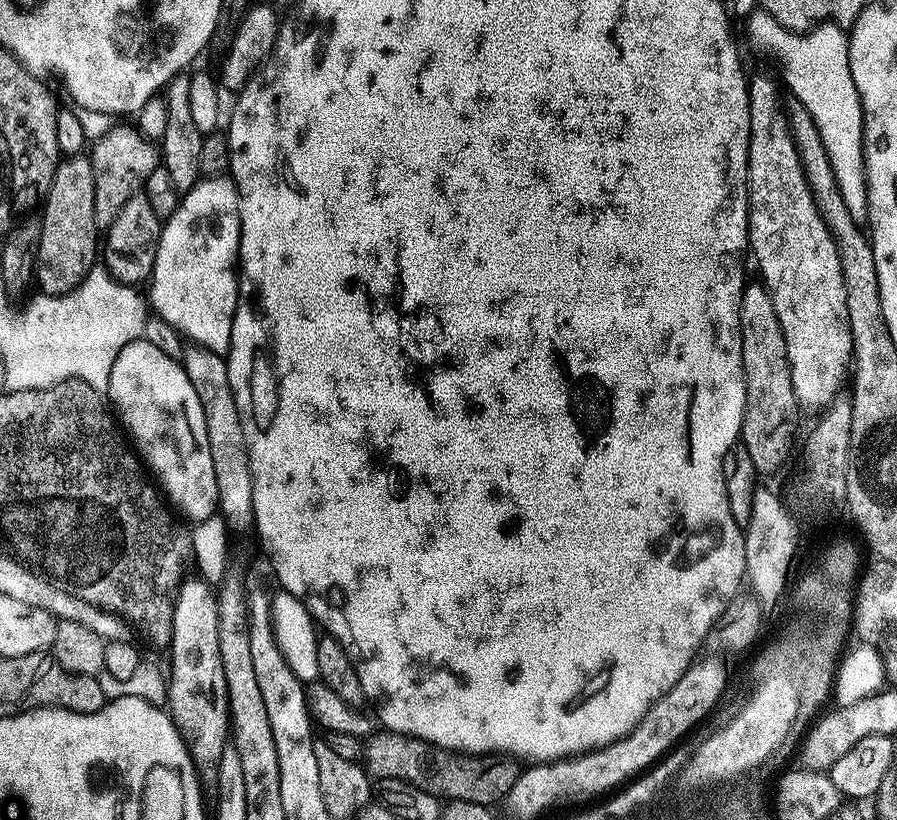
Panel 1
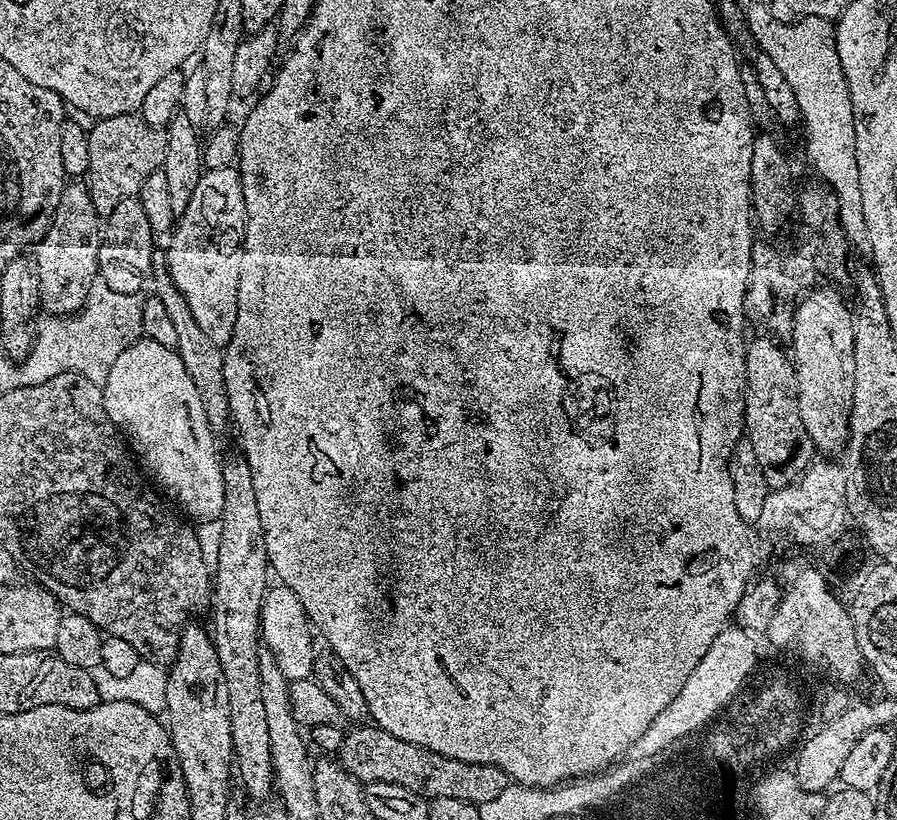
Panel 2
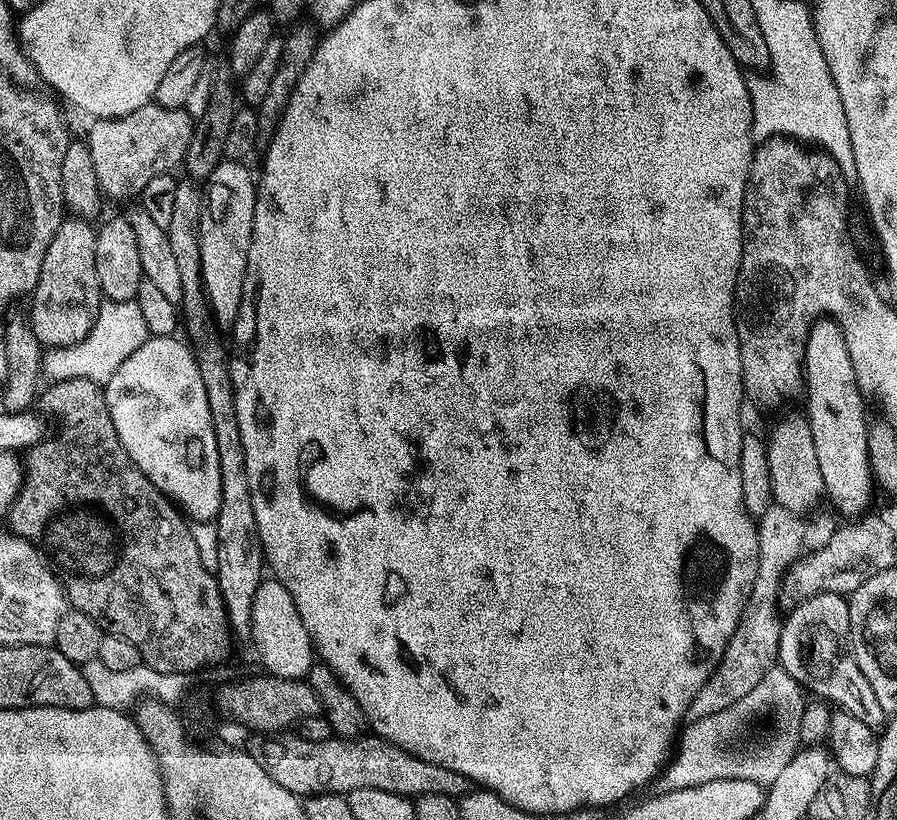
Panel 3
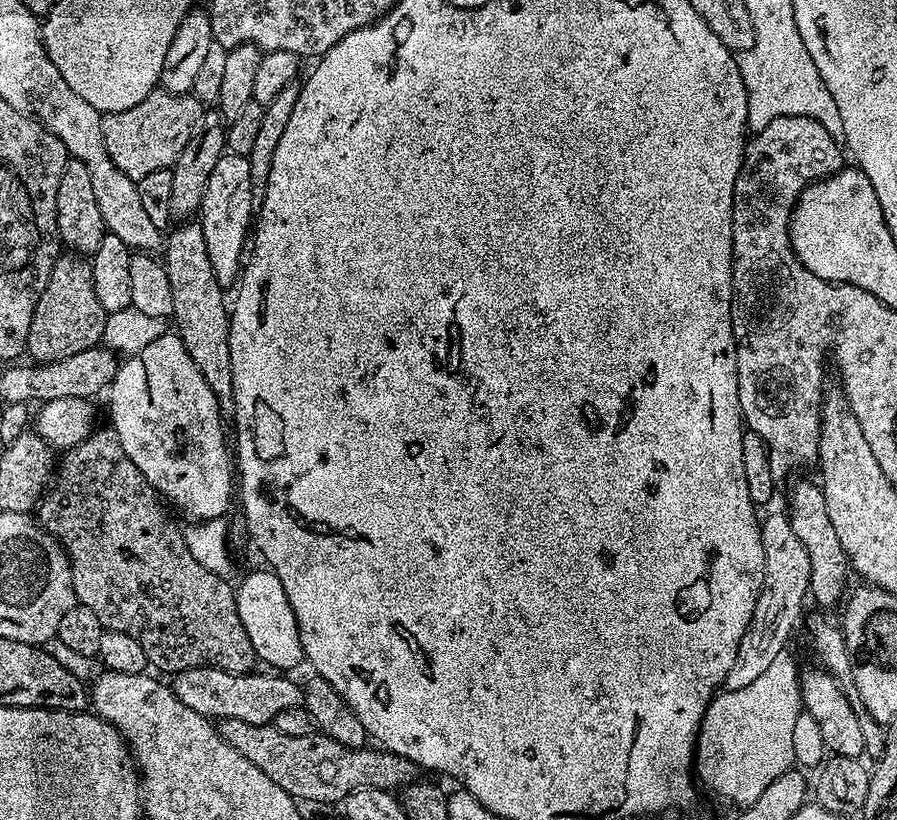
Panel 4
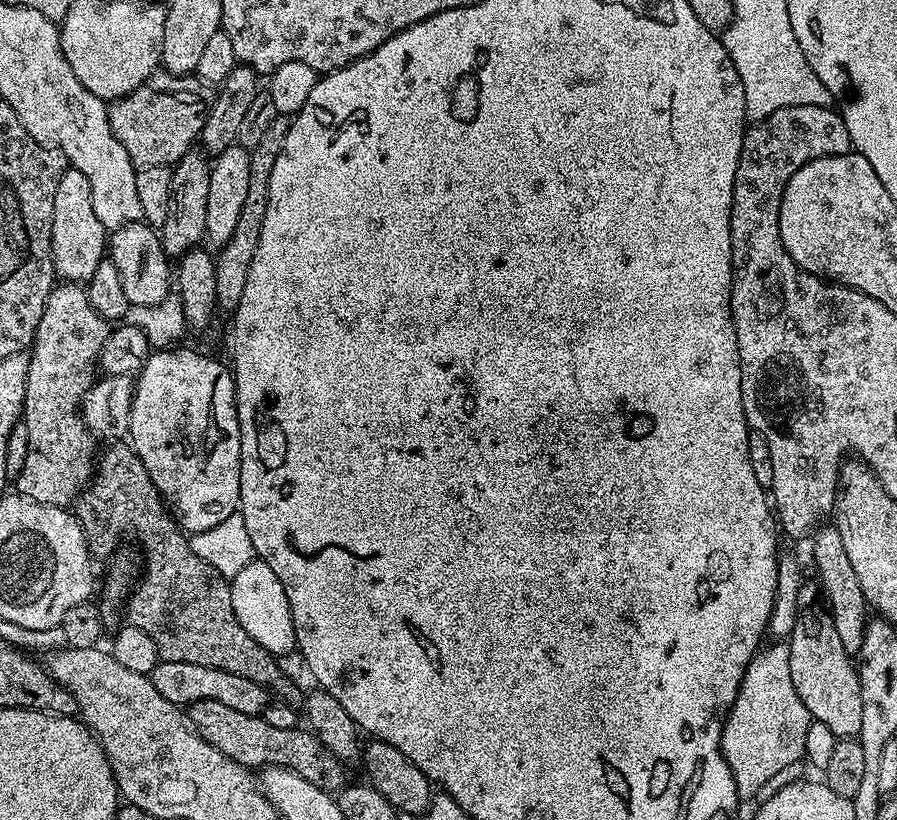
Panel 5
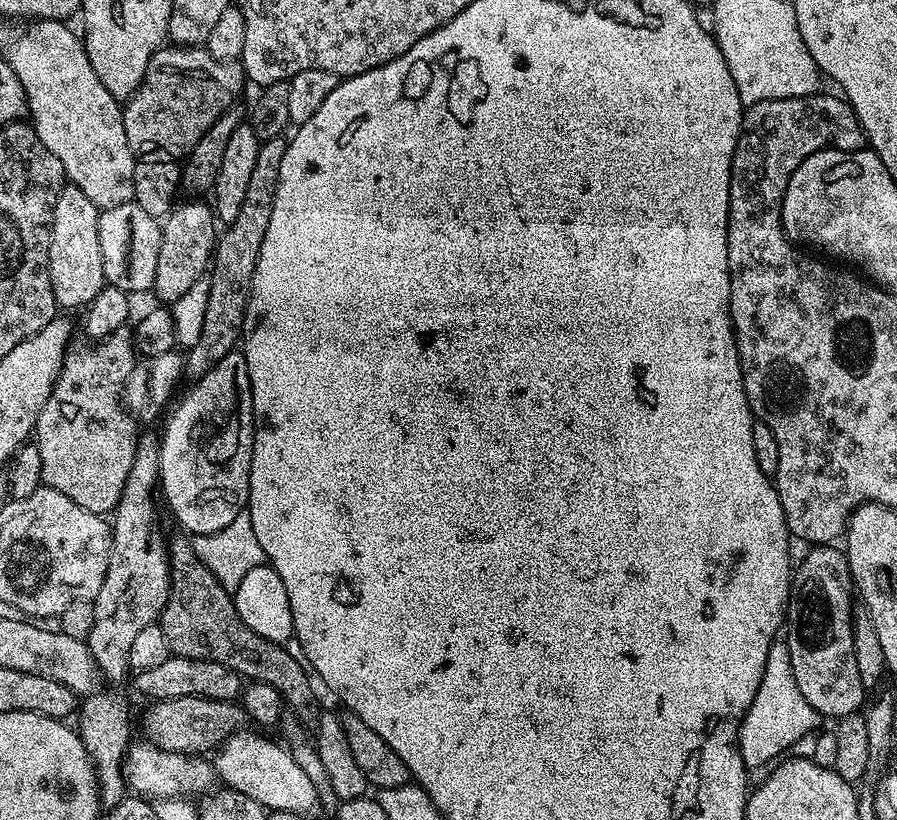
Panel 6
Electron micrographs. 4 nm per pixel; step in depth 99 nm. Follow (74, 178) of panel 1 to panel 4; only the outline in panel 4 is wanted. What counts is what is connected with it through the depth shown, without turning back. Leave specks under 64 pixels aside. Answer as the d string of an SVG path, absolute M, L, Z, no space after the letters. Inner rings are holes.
M72 258L76 260L57 259L56 265L50 270L50 278L46 282L46 290L42 290L42 294L38 298L38 306L34 310L34 318L30 322L30 334L28 335L27 355L32 355L33 361L46 364L52 360L62 360L69 356L78 354L87 348L93 348L99 345L104 339L104 327L108 321L108 313L102 310L102 302L98 302L98 298L94 298L94 290L92 289L91 279L84 280L68 280L68 272L85 271L86 264L80 258Z

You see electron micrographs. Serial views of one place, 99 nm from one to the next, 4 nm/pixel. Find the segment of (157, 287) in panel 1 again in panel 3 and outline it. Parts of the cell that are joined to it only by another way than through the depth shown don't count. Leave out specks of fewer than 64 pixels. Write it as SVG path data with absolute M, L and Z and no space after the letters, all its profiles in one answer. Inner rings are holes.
M221 159L220 165L208 175L202 192L204 212L200 216L200 273L208 311L212 313L217 329L228 330L235 324L248 273L257 181L244 166L238 160Z

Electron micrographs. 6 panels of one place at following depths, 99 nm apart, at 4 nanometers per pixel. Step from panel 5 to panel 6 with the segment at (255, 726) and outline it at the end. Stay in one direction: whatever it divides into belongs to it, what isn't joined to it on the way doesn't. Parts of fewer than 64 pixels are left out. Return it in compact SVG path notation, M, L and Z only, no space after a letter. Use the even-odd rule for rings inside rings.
M183 696L149 703L144 716L143 739L167 752L185 754L208 754L234 732L241 731L246 724L246 713L239 703L230 700L211 700L201 696Z

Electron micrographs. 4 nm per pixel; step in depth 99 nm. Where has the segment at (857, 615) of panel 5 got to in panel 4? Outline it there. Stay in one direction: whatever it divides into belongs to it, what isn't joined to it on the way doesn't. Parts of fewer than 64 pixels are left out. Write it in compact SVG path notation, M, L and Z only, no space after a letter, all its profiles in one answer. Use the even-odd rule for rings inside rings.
M800 480L792 488L788 496L786 515L790 526L794 526L794 534L806 546L806 554L810 554L810 582L808 590L811 599L821 604L821 609L832 608L836 603L843 601L844 579L850 576L848 556L842 550L842 542L838 542L838 534L830 523L830 514L826 511L826 498L823 487L819 483L811 484L808 480Z

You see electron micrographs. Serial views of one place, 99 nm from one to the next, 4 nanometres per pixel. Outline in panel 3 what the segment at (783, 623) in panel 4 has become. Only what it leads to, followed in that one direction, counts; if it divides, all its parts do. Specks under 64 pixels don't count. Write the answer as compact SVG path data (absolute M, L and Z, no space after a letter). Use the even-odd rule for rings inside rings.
M773 506L758 517L758 574L748 595L744 617L740 619L739 629L728 639L720 665L712 671L712 676L704 683L702 690L698 690L694 702L689 706L689 717L704 718L731 706L750 692L762 680L768 668L777 663L782 621L782 609L778 605L780 581L799 559L828 542L838 527L837 517L831 511L820 511L801 514Z

